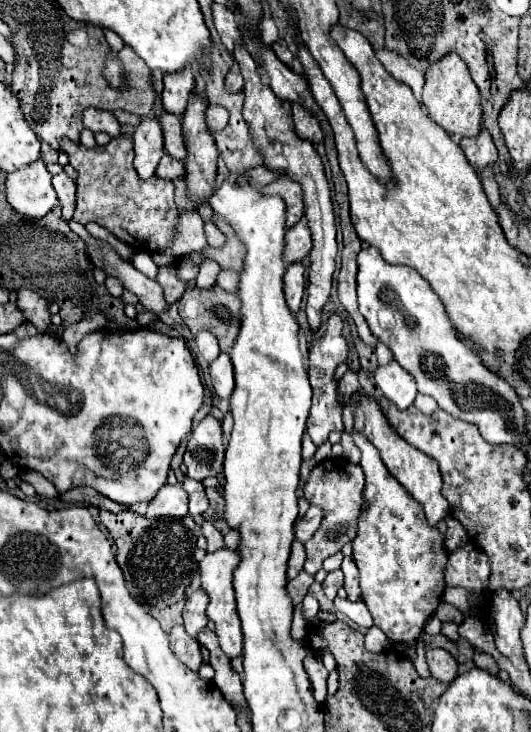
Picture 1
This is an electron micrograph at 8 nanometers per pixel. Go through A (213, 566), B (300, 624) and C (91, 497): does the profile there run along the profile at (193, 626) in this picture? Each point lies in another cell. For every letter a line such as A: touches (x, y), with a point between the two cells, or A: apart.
A: touches (208, 602)
B: apart
C: apart

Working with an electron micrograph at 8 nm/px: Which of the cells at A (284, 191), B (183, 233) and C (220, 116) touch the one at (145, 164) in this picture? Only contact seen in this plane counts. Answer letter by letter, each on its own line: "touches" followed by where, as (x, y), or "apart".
A: apart
B: apart
C: apart

